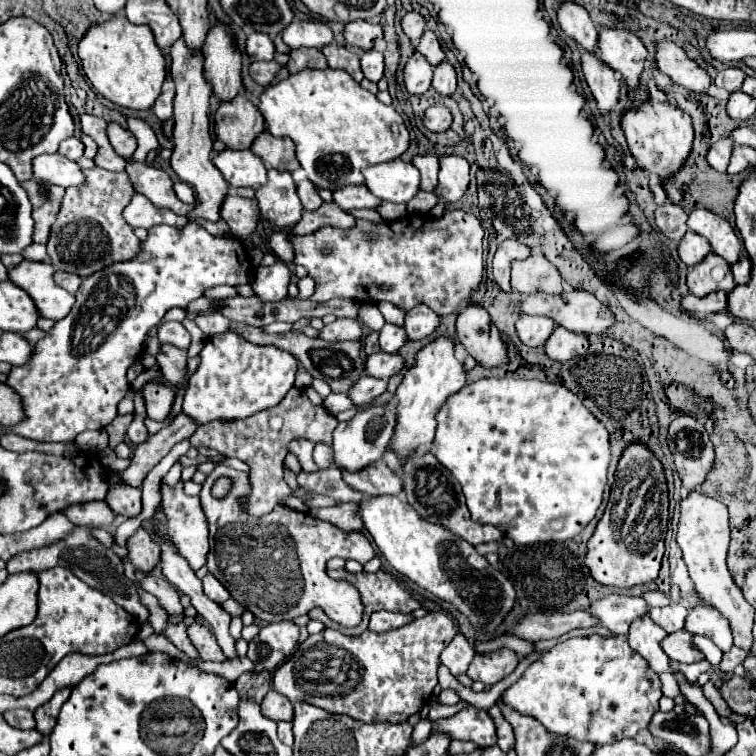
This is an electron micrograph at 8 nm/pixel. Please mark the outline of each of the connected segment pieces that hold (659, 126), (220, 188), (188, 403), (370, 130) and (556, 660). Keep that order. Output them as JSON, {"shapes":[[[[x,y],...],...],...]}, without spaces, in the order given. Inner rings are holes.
{"shapes":[[[[645,99],[635,107],[631,103],[631,107],[625,109],[621,117],[621,129],[625,133],[631,155],[639,161],[641,167],[657,173],[661,179],[667,179],[685,163],[693,145],[691,117],[671,101]]],[[[179,39],[171,47],[171,77],[177,87],[175,95],[175,127],[173,127],[173,155],[171,155],[171,167],[179,175],[181,181],[189,183],[197,193],[197,203],[193,213],[209,219],[209,221],[221,221],[221,203],[225,201],[225,195],[229,193],[229,185],[225,183],[223,175],[213,165],[209,153],[211,153],[211,135],[209,135],[209,99],[213,95],[213,87],[205,83],[203,75],[203,55],[201,51],[189,51],[185,47],[185,41]]],[[[233,331],[209,337],[199,357],[201,363],[189,379],[183,411],[201,425],[213,419],[245,419],[265,407],[277,405],[293,387],[297,373],[297,359],[291,353],[281,351],[279,347],[253,345]],[[237,381],[247,383],[245,387],[237,387]]],[[[305,69],[267,87],[259,97],[259,111],[263,113],[271,135],[287,135],[293,139],[297,161],[317,189],[339,191],[339,187],[363,185],[363,167],[375,165],[377,161],[393,161],[409,147],[409,131],[401,115],[391,105],[381,103],[373,93],[365,91],[347,71],[341,69]]],[[[587,635],[573,637],[557,643],[541,659],[531,663],[515,685],[503,693],[503,701],[515,711],[541,721],[541,725],[557,735],[573,737],[577,741],[589,741],[593,745],[609,745],[625,737],[635,737],[641,729],[647,729],[649,719],[659,711],[661,681],[659,675],[633,651],[627,637],[605,637]]]]}

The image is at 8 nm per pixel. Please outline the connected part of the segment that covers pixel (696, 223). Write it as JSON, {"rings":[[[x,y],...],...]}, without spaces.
{"rings":[[[695,207],[689,213],[687,225],[691,231],[703,235],[711,243],[713,251],[721,255],[727,263],[735,263],[741,257],[741,241],[735,229],[723,217],[715,215],[713,211]]]}

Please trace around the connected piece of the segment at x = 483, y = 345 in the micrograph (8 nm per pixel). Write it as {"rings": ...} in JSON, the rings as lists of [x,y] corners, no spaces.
{"rings":[[[465,305],[457,317],[457,339],[469,355],[483,367],[503,367],[509,363],[509,351],[493,325],[489,313],[477,305]]]}

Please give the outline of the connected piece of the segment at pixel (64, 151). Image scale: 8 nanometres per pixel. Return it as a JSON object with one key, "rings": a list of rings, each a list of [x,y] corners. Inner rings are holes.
{"rings":[[[69,137],[59,145],[59,153],[71,161],[77,161],[83,155],[83,143],[79,137]]]}

